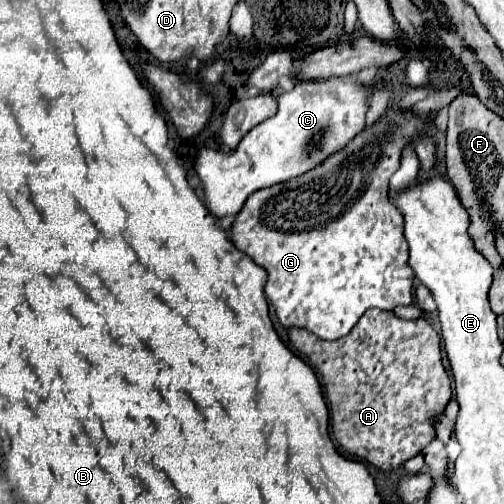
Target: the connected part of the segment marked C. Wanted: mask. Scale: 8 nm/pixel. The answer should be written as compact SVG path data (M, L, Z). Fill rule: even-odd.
M356 78L300 80L290 92L278 96L278 112L254 126L234 152L200 150L194 168L204 186L208 210L216 218L238 214L252 192L296 178L316 168L336 150L342 150L364 130L372 90L372 84Z

